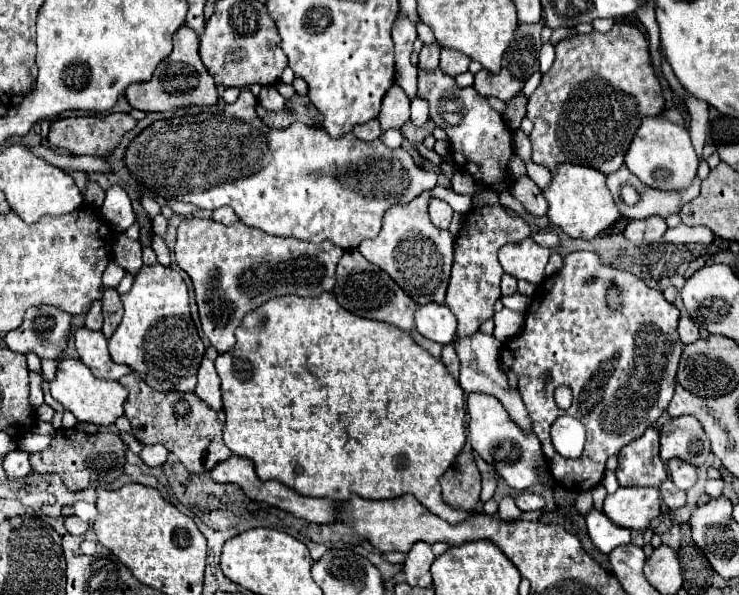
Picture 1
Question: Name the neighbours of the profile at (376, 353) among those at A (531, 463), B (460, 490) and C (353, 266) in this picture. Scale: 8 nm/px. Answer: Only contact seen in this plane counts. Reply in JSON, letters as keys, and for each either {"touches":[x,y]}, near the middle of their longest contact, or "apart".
{"A":{"touches":[465,403]},"B":{"touches":[441,489]},"C":{"touches":[366,318]}}

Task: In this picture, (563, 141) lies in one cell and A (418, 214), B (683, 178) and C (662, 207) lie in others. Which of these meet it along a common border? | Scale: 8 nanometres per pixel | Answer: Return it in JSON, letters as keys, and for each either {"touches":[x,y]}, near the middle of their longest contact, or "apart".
{"A":"apart","B":{"touches":[636,131]},"C":{"touches":[615,170]}}

